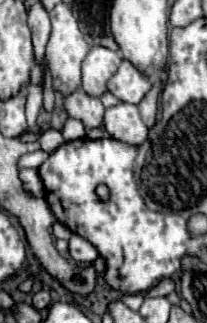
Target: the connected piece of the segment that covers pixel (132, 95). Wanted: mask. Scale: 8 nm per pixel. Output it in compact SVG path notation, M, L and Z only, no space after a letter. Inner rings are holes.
M122 60L118 72L108 80L108 92L112 92L118 100L130 104L138 104L150 86L150 78L140 74L128 60Z

